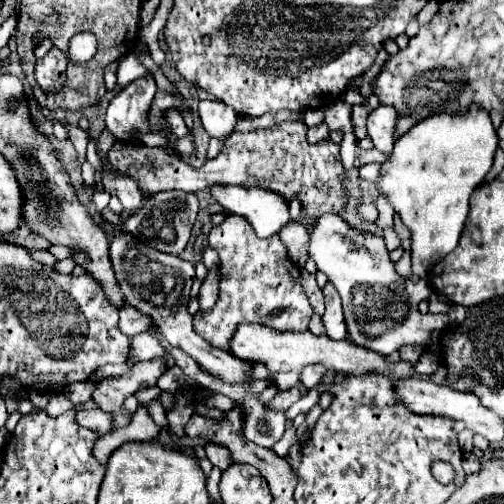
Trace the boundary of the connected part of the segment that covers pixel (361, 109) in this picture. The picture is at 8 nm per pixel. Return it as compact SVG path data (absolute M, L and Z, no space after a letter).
M354 105L352 107L352 129L356 139L364 139L366 137L366 117L368 117L370 109L366 105Z

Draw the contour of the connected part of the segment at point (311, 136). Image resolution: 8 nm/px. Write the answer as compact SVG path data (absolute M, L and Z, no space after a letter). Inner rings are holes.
M320 123L320 125L314 125L314 127L308 127L308 133L306 133L306 141L312 145L312 143L318 143L322 141L324 137L328 137L330 129L326 123Z

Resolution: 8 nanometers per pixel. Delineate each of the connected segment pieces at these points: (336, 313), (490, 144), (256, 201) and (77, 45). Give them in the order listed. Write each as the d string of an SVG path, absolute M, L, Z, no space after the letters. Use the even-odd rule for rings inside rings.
M328 283L324 287L324 297L326 297L326 313L322 315L322 321L324 321L328 337L346 339L348 337L348 329L346 329L346 321L344 321L344 315L342 315L340 295L332 287L332 283Z
M472 107L466 115L432 115L422 123L414 125L406 135L402 135L388 159L380 165L380 177L376 181L378 195L386 195L396 215L410 231L410 251L412 251L412 273L420 279L428 277L430 269L456 249L460 233L468 215L468 199L472 191L484 181L492 167L494 153L498 147L498 137L492 127L488 111L482 107Z
M212 185L210 191L212 191L212 197L228 213L244 217L252 225L254 233L260 239L280 235L282 227L292 223L292 219L290 219L290 203L284 201L284 197L280 197L280 193L272 193L270 189L248 189L246 185Z
M82 31L76 33L70 39L70 47L68 47L68 63L72 65L86 65L98 51L98 39L94 37L94 33L90 31Z

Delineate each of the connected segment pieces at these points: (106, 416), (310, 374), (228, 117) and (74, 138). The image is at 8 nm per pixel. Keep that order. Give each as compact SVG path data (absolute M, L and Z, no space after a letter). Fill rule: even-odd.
M80 409L76 415L76 421L82 427L92 429L94 433L98 433L100 437L114 431L114 419L110 413L104 413L100 409Z
M312 367L302 369L302 373L300 373L300 383L304 383L308 389L314 387L316 383L320 383L320 379L322 379L322 375L318 375L318 369L312 369Z
M218 99L200 101L198 113L200 113L204 129L212 137L220 137L220 139L226 139L234 131L234 125L238 121L238 113Z
M64 123L64 127L68 129L70 141L74 143L76 151L78 151L78 165L82 165L86 161L86 145L88 145L88 139L90 139L90 129L80 129L80 127L68 125L68 123Z

